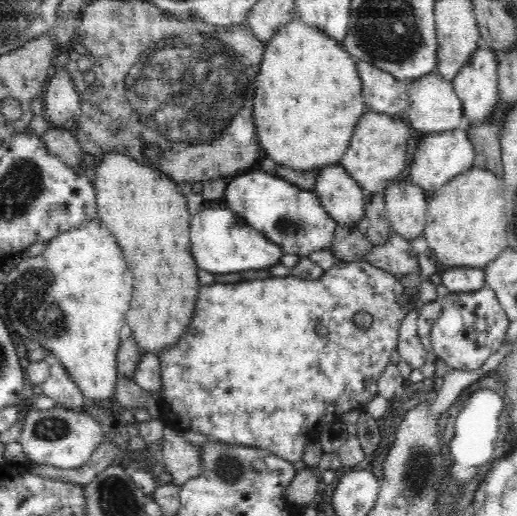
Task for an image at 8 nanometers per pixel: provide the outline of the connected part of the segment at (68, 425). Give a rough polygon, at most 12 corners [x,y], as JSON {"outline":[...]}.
{"outline":[[29,407],[19,443],[29,462],[76,469],[103,442],[82,410]]}

